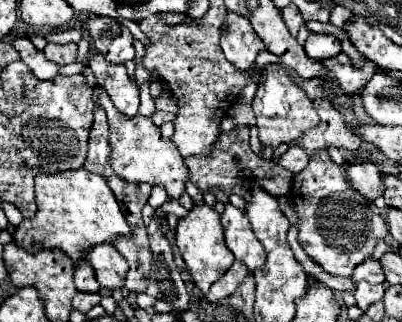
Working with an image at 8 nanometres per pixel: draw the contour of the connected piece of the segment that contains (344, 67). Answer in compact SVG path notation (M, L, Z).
M338 54L334 58L328 58L322 62L324 68L332 74L338 76L338 82L342 86L342 90L346 94L356 94L362 90L362 86L368 82L368 78L372 78L372 74L382 72L376 64L372 62L362 62L360 66L356 66L352 62L350 56L346 54Z

